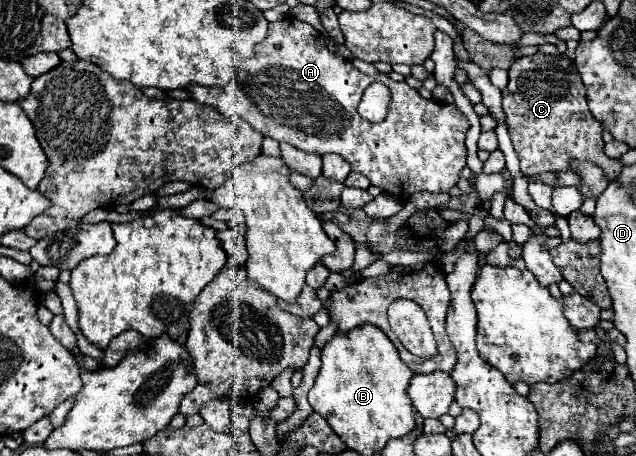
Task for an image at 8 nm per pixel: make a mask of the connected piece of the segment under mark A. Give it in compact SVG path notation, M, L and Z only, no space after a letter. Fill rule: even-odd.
M286 16L284 20L268 24L268 36L258 46L256 56L252 60L242 60L238 64L236 78L228 86L220 88L220 86L192 84L188 86L188 92L192 100L200 104L208 104L224 112L226 116L236 116L236 118L246 120L262 136L274 138L278 142L288 142L312 154L342 156L346 162L350 162L354 172L368 176L372 186L378 186L386 194L400 198L400 200L408 200L412 194L422 192L422 190L448 192L450 188L458 184L460 170L466 166L464 138L468 130L468 120L454 104L424 100L406 82L394 82L386 74L376 74L376 76L362 74L348 60L330 52L324 44L324 38L314 26L292 16ZM372 82L384 82L392 92L388 116L380 124L372 124L364 120L356 110L364 90Z

